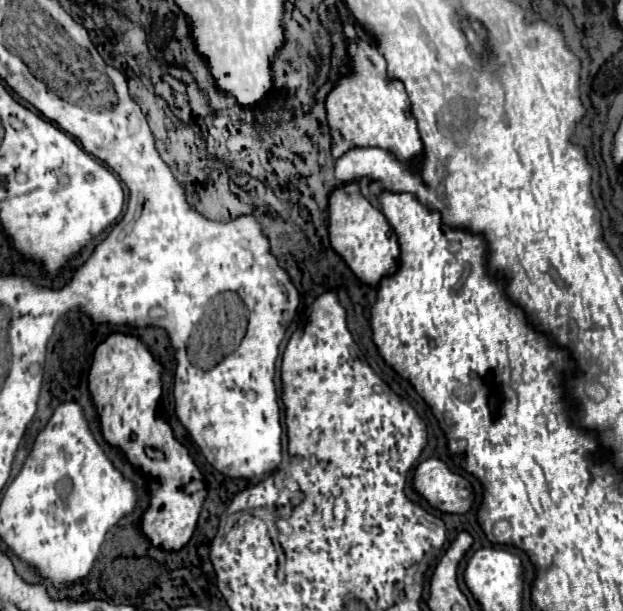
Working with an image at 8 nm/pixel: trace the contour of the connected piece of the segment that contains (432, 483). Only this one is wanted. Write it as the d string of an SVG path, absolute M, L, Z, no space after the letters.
M434 457L422 461L414 469L412 487L442 513L466 513L474 503L470 483Z

